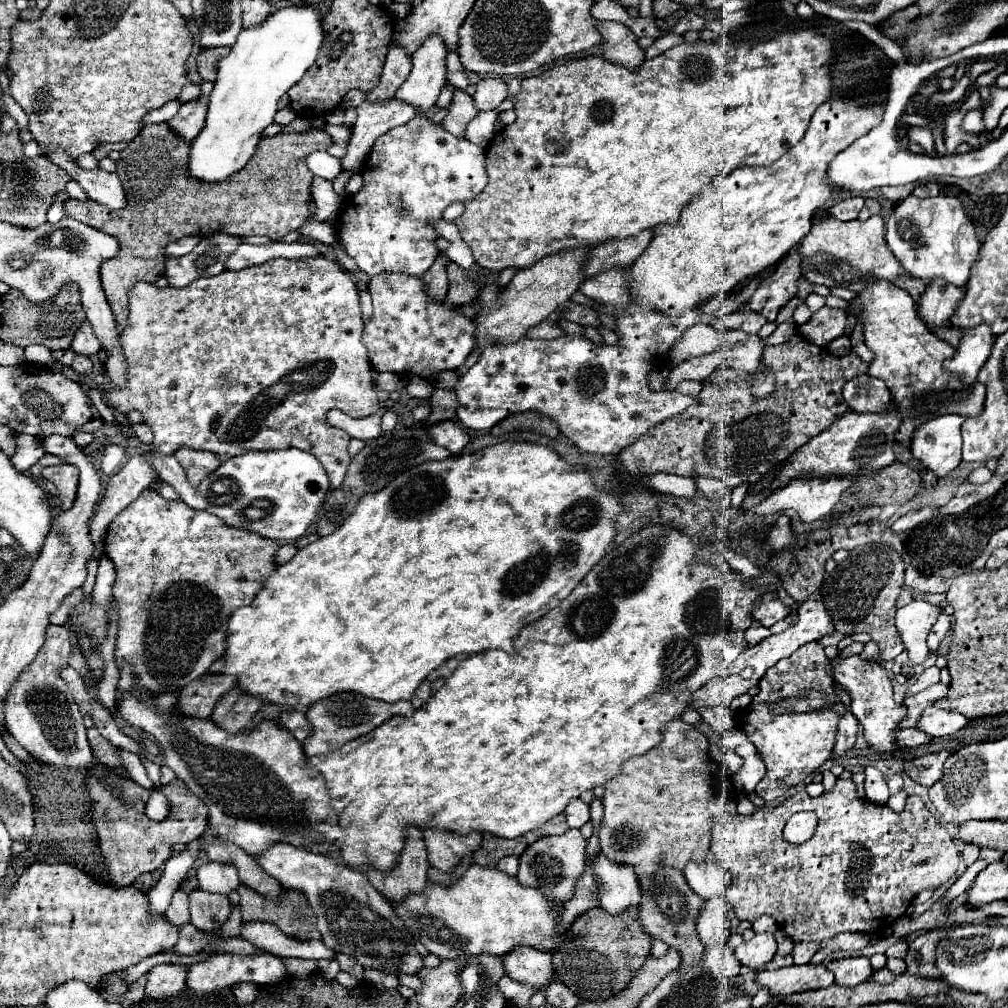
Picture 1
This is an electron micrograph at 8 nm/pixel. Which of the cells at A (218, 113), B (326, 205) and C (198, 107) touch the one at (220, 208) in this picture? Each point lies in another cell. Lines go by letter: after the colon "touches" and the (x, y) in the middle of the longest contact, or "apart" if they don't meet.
A: touches (225, 180)
B: touches (311, 190)
C: touches (176, 134)

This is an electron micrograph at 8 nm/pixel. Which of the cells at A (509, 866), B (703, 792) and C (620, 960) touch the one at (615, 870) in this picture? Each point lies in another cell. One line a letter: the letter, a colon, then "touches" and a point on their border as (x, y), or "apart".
A: apart
B: touches (620, 864)
C: touches (618, 913)

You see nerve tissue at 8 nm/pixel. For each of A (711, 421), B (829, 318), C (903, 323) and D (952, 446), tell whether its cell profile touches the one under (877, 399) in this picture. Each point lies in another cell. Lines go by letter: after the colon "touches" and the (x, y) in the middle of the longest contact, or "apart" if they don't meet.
A: touches (845, 384)
B: apart
C: touches (885, 385)
D: apart

